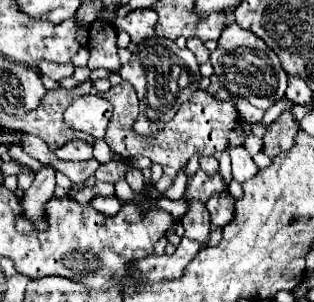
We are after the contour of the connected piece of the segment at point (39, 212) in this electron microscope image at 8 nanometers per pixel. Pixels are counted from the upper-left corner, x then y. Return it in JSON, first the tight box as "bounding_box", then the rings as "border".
{"bounding_box":[20,167,56,231],"border":[[[44,167],[36,173],[34,183],[30,185],[28,191],[24,191],[20,203],[22,203],[22,215],[24,219],[32,221],[32,225],[38,231],[46,231],[48,229],[48,221],[46,221],[46,211],[44,211],[44,203],[48,203],[50,199],[54,199],[54,189],[56,189],[56,179],[54,179],[54,169],[52,167]]]}

